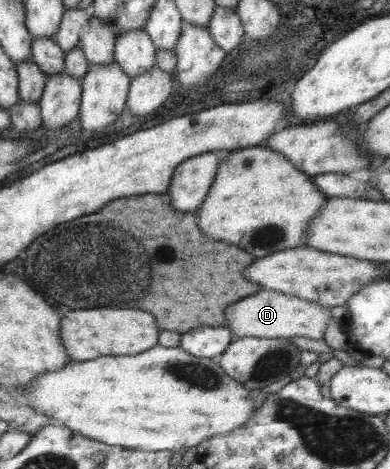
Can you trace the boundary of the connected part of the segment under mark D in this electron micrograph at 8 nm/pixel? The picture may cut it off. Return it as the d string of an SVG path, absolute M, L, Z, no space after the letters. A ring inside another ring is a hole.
M259 289L255 293L226 305L222 312L232 339L239 337L283 339L293 336L321 339L328 320L331 319L331 308L271 289Z

